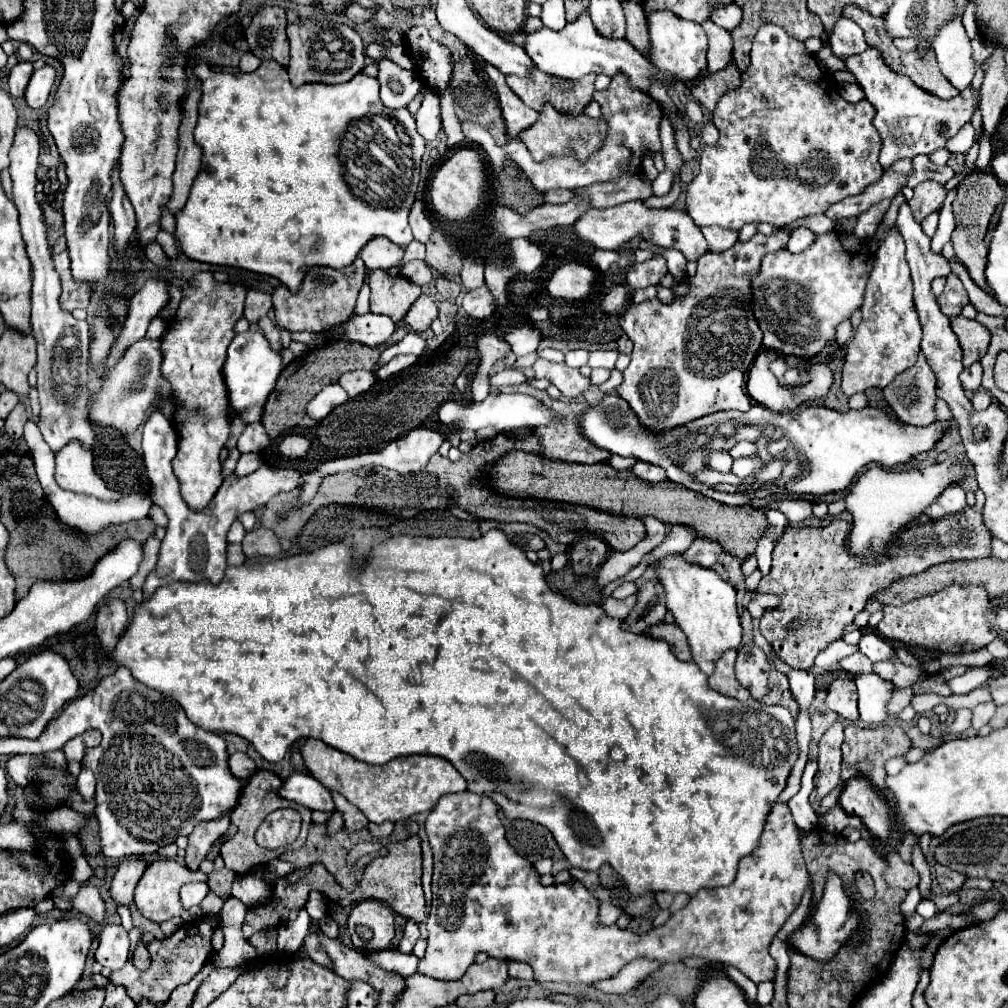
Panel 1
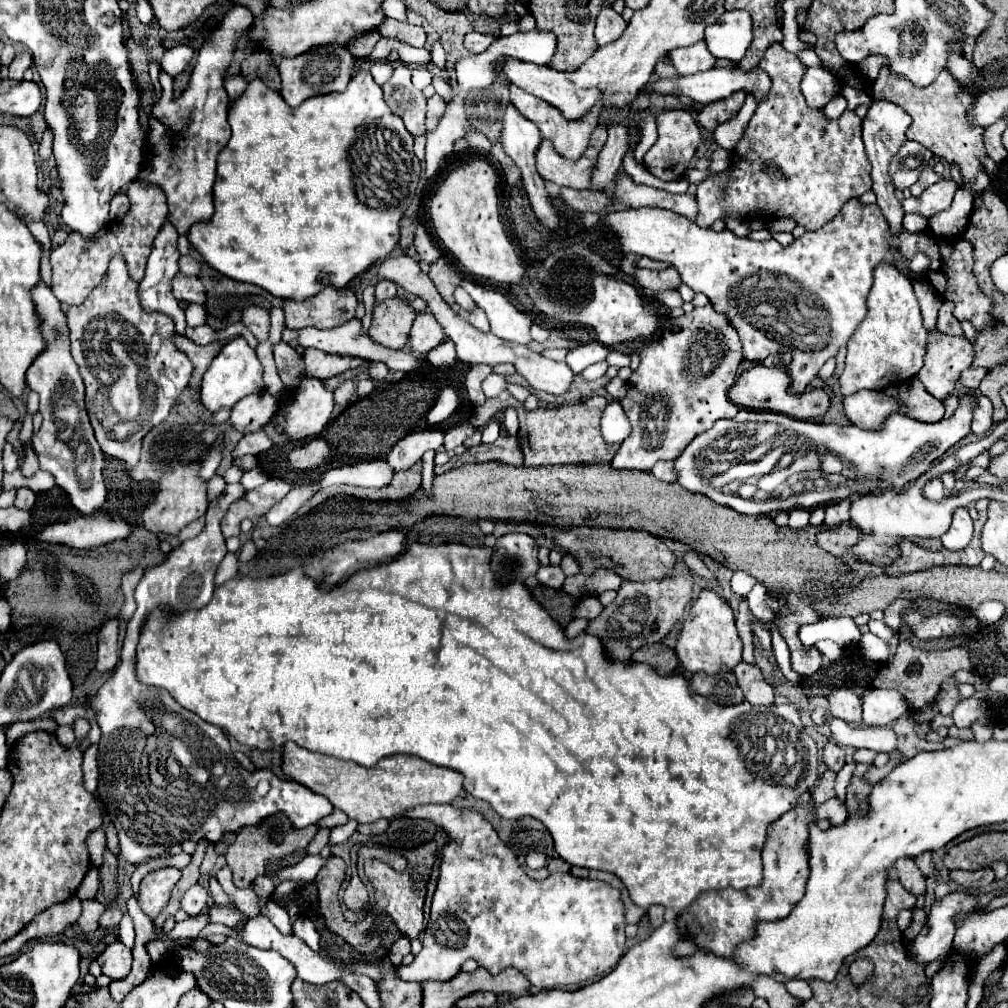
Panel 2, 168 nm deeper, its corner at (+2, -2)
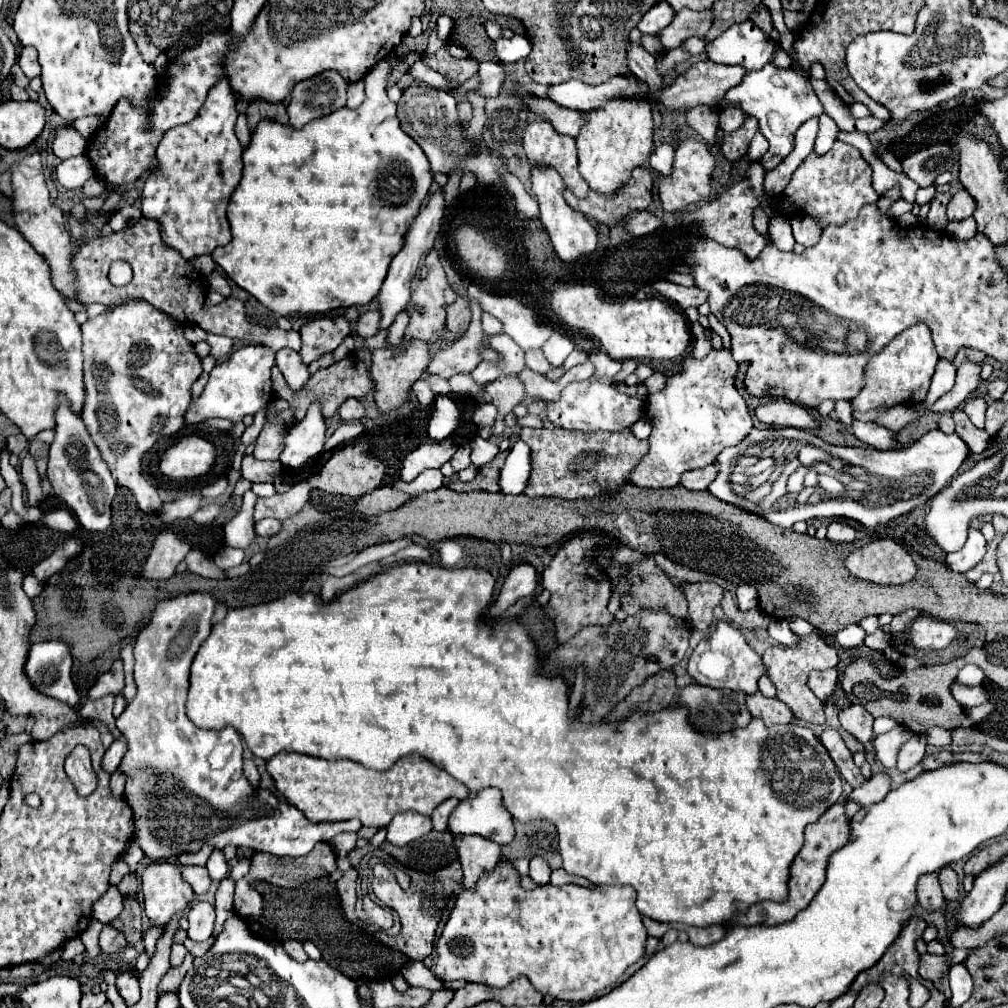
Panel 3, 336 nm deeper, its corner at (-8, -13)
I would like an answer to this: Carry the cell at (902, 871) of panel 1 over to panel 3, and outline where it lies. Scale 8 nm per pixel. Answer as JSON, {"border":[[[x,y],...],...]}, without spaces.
{"border":[[[929,873],[929,875],[921,875],[919,883],[917,883],[917,897],[919,897],[919,905],[927,911],[937,911],[941,909],[945,897],[941,893],[941,885],[937,875]]]}

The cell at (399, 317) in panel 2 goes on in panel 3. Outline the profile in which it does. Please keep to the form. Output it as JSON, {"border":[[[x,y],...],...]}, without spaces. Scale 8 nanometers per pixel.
{"border":[[[377,333],[371,339],[365,339],[361,343],[363,349],[369,349],[373,355],[373,365],[371,365],[371,381],[375,383],[373,387],[373,397],[377,403],[377,409],[381,413],[391,413],[403,403],[409,401],[411,397],[411,385],[421,377],[421,373],[427,369],[431,355],[429,347],[423,341],[413,341],[413,345],[399,345],[399,347],[385,347],[385,333]]]}

